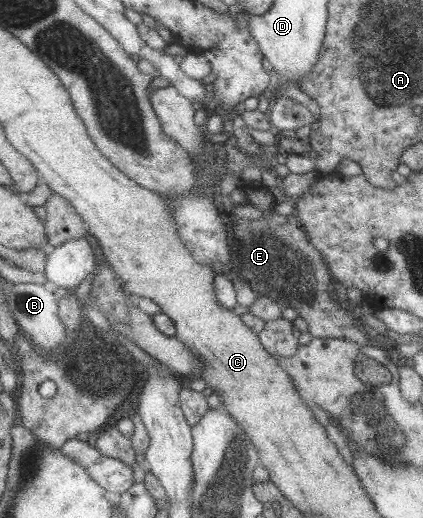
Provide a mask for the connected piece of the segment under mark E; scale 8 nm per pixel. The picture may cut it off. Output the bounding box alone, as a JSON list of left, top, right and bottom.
[226,182,370,345]

